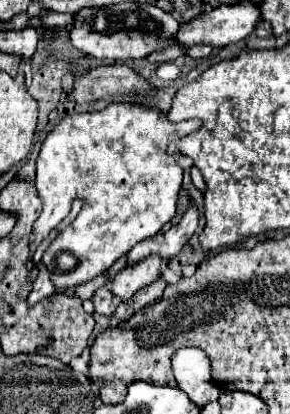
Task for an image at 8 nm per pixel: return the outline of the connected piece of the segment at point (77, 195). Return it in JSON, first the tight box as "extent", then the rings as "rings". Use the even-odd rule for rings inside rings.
{"extent":[29,105,201,291],"rings":[[[109,105],[103,111],[65,117],[47,135],[37,159],[37,179],[35,179],[35,189],[41,197],[43,213],[33,223],[35,239],[29,243],[29,251],[33,253],[37,243],[41,243],[43,237],[47,237],[47,233],[51,233],[63,221],[63,217],[67,217],[75,199],[83,199],[83,207],[77,219],[55,237],[55,241],[49,245],[49,249],[43,255],[43,265],[51,271],[51,281],[59,291],[69,291],[105,273],[135,243],[157,235],[161,227],[175,217],[177,199],[183,181],[183,169],[177,163],[177,153],[169,155],[167,149],[175,139],[185,137],[199,127],[201,121],[197,119],[183,123],[169,123],[167,119],[161,119],[161,113],[157,109],[145,109],[139,105]],[[59,253],[71,253],[75,257],[77,265],[71,273],[59,273],[57,269]]]}

